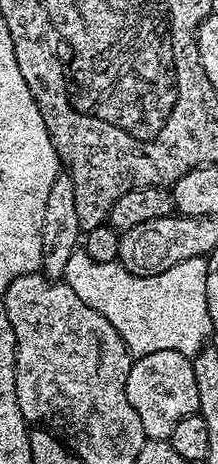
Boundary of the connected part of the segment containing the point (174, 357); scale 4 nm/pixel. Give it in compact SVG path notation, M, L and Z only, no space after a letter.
M153 351L153 355L134 358L131 362L127 394L133 411L141 419L148 438L152 441L166 441L173 435L173 427L181 423L199 408L197 399L197 379L193 379L192 358L177 351Z

